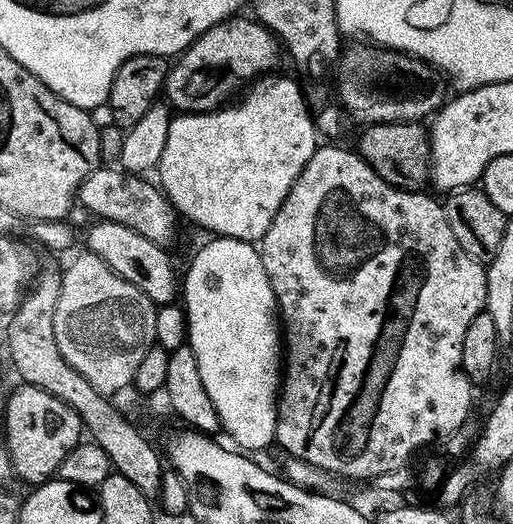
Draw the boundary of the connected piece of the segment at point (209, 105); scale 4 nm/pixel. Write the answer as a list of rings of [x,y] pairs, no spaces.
[[[234,16],[207,28],[180,54],[165,77],[163,98],[174,111],[202,114],[218,109],[232,90],[240,91],[250,80],[274,69],[278,39],[267,26],[252,17]]]

